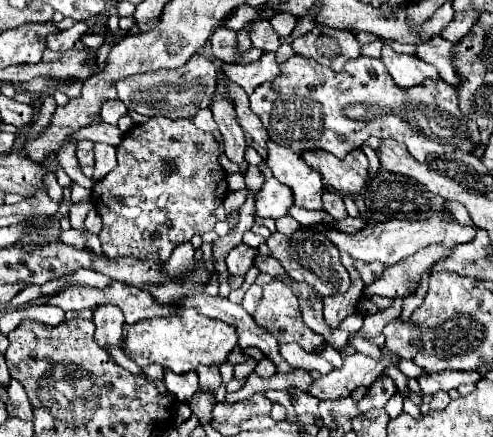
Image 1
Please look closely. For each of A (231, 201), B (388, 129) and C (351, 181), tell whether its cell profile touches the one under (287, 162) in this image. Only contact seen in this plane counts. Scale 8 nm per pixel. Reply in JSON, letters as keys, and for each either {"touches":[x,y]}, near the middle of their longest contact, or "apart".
{"A":"apart","B":{"touches":[286,146]},"C":{"touches":[314,170]}}

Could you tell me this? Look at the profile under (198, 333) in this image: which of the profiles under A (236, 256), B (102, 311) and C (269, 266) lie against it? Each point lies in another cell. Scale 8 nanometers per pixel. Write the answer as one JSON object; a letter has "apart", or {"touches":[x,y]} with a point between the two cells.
{"A":"apart","B":{"touches":[122,335]},"C":"apart"}

